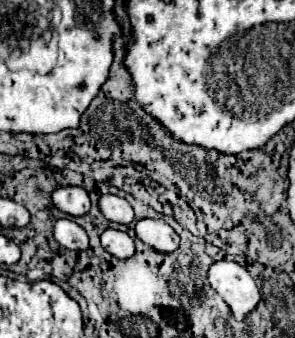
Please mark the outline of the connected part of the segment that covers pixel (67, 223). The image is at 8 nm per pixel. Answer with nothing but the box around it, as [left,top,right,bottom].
[54,219,90,251]

